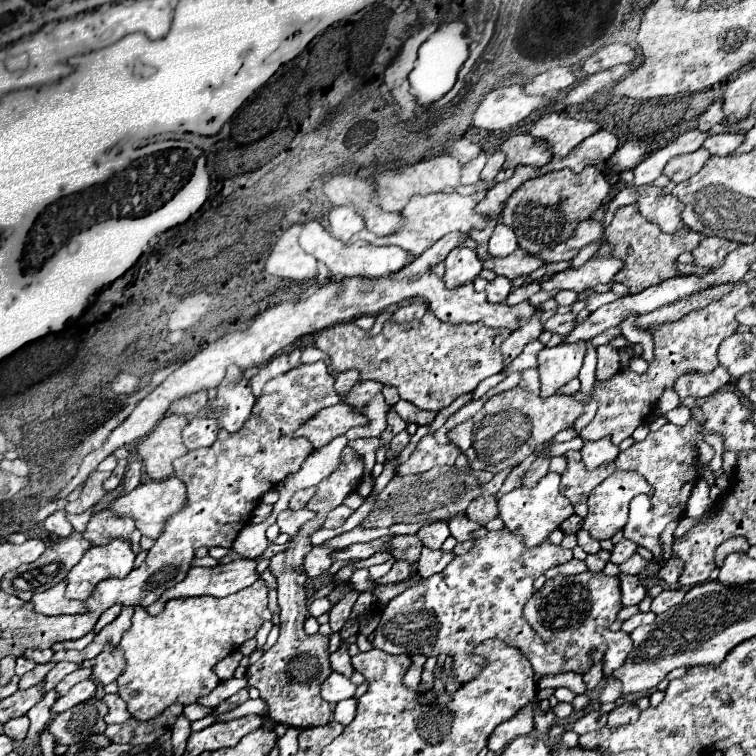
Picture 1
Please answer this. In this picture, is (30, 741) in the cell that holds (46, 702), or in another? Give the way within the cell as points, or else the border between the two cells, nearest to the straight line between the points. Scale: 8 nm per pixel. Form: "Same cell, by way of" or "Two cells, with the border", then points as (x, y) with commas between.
Same cell, by way of (41, 710), (39, 720), (32, 737)

